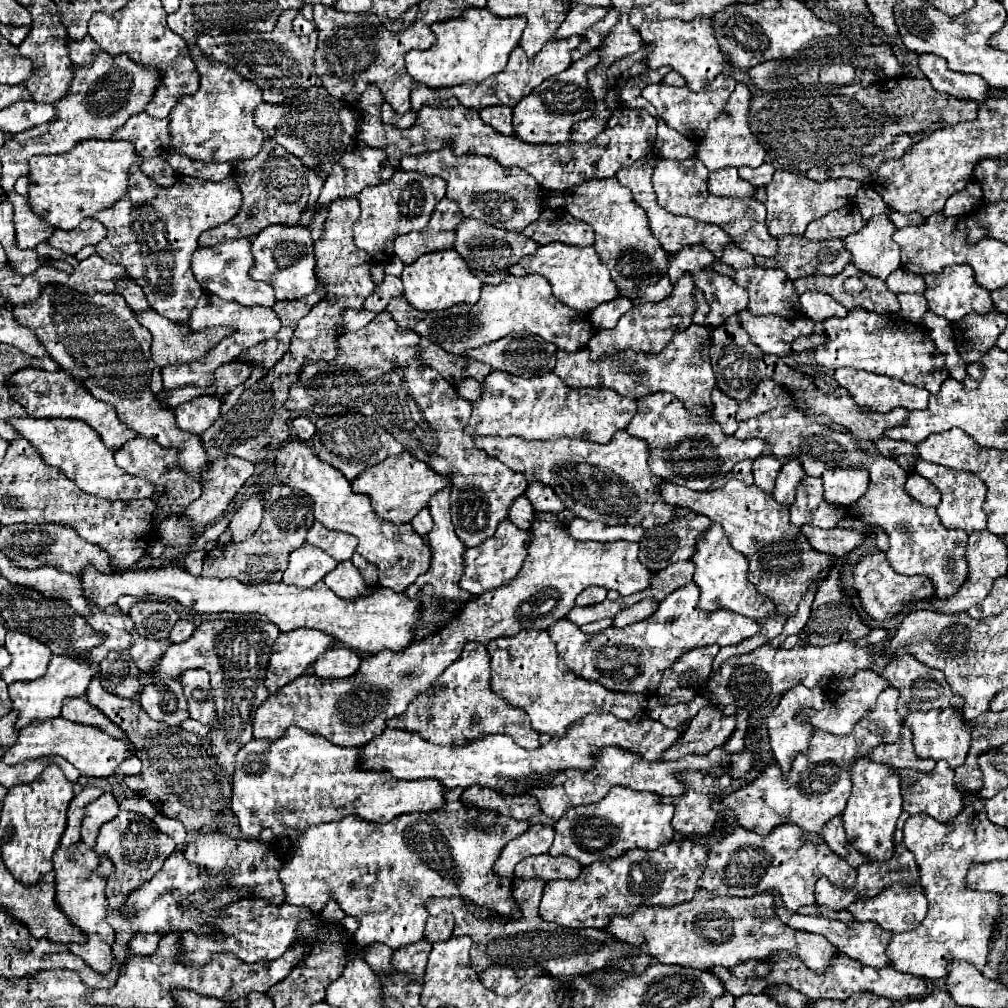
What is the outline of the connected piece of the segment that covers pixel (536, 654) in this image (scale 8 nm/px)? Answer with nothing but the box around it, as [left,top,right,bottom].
[486,630,646,738]

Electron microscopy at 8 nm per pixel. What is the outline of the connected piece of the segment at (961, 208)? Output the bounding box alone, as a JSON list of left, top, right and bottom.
[944,182,982,218]

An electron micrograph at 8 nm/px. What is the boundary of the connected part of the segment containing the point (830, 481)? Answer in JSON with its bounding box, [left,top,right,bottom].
[824,468,868,506]

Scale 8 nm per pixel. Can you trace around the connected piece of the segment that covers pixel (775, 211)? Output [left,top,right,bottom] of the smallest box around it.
[766,170,862,238]

